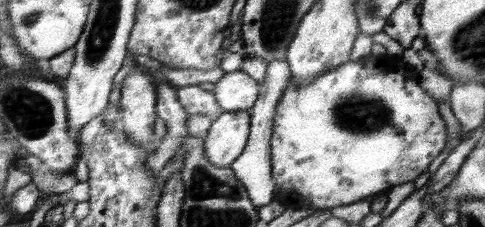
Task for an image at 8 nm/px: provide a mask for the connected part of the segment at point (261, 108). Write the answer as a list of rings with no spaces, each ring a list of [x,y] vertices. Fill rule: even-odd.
[[[284,59],[270,61],[266,70],[265,82],[260,85],[257,100],[251,105],[251,127],[247,147],[232,163],[232,172],[242,183],[247,184],[248,195],[256,207],[269,205],[275,198],[273,191],[275,184],[271,175],[271,134],[273,132],[273,117],[276,107],[291,79],[289,63]]]

